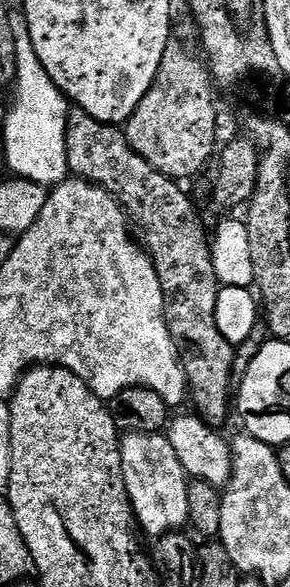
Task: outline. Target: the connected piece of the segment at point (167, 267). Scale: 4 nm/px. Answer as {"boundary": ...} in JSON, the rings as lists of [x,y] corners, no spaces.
{"boundary":[[[73,107],[68,114],[66,122],[66,158],[68,159],[68,171],[77,180],[87,180],[89,184],[94,184],[96,187],[106,191],[116,200],[117,204],[130,217],[131,227],[134,229],[135,235],[138,237],[139,243],[142,245],[145,252],[148,253],[152,260],[154,270],[158,274],[158,282],[164,291],[164,317],[166,318],[166,326],[170,330],[170,338],[176,347],[176,353],[180,356],[180,365],[184,368],[184,373],[188,379],[188,394],[190,404],[193,404],[195,415],[198,416],[205,424],[217,430],[223,429],[223,424],[228,420],[228,411],[231,413],[234,408],[234,381],[232,378],[232,357],[234,355],[234,346],[230,342],[226,342],[226,338],[222,338],[222,334],[218,334],[218,318],[214,318],[214,310],[218,306],[218,294],[222,287],[220,279],[216,276],[214,270],[214,262],[212,261],[212,246],[210,243],[209,233],[204,233],[204,224],[200,221],[200,216],[196,213],[196,208],[192,205],[192,200],[183,192],[181,185],[177,181],[172,180],[168,176],[164,176],[158,170],[154,170],[154,166],[150,166],[139,154],[128,145],[128,140],[124,136],[123,131],[117,125],[103,124],[94,118],[90,118],[90,114],[83,112],[81,108]]]}

